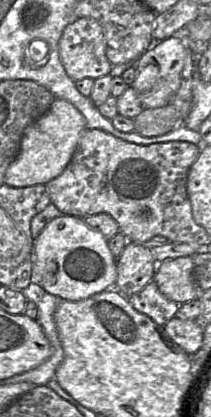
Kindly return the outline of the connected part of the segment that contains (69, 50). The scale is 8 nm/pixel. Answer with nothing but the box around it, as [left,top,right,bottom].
[59,17,112,81]

